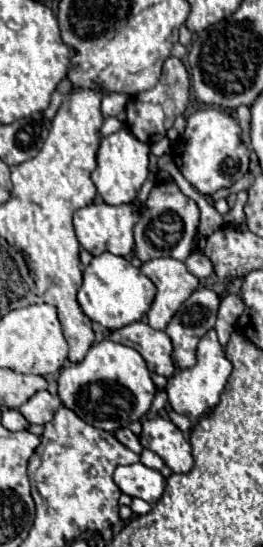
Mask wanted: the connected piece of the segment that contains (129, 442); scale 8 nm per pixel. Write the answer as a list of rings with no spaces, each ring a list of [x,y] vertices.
[[[122,427],[122,429],[116,429],[114,431],[114,437],[122,443],[122,445],[126,445],[130,451],[134,451],[134,453],[142,453],[142,445],[140,445],[140,441],[138,441],[138,437],[128,429],[128,427]]]

